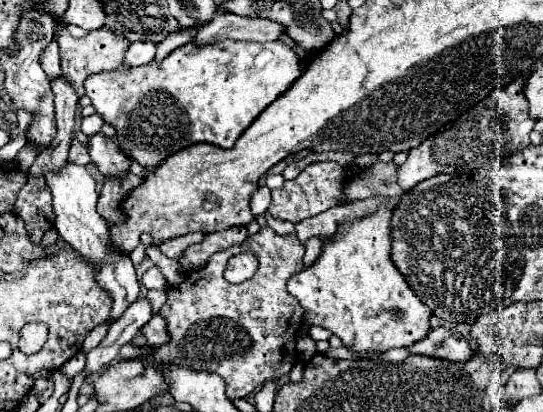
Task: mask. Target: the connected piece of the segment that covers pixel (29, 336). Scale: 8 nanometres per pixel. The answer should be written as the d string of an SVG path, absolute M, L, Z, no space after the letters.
M28 323L20 331L20 351L22 353L38 353L48 339L48 327L44 323Z

